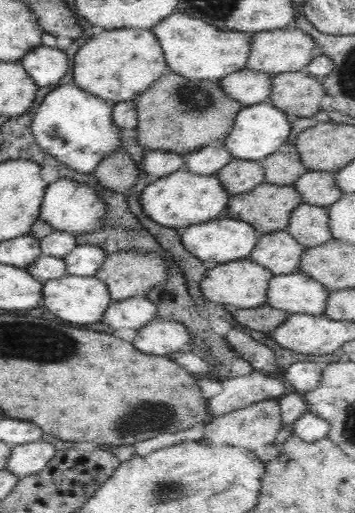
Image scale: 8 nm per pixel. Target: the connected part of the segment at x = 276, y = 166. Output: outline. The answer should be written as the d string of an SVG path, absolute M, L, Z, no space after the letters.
M285 141L277 151L259 161L265 169L265 181L268 184L293 185L295 180L307 172L307 168L301 163L299 155L289 148L291 142Z

